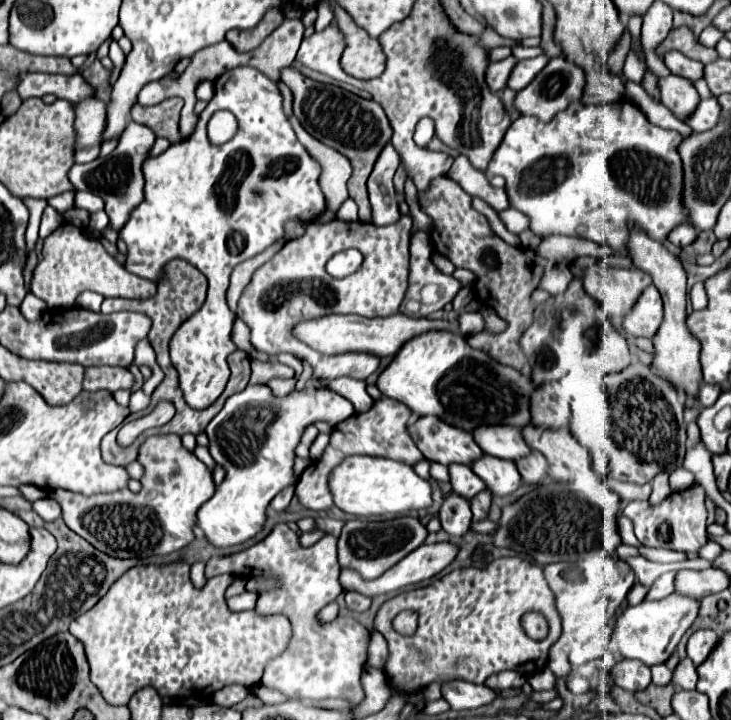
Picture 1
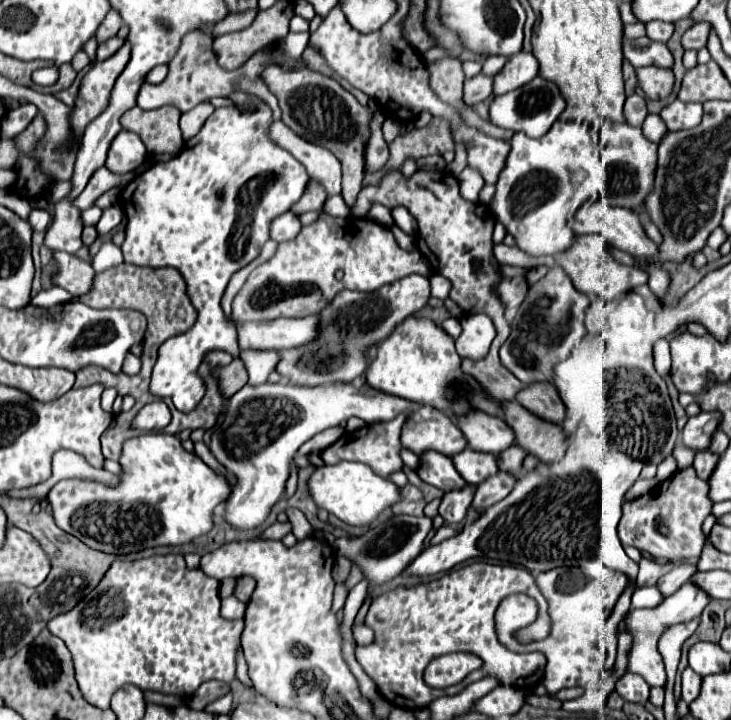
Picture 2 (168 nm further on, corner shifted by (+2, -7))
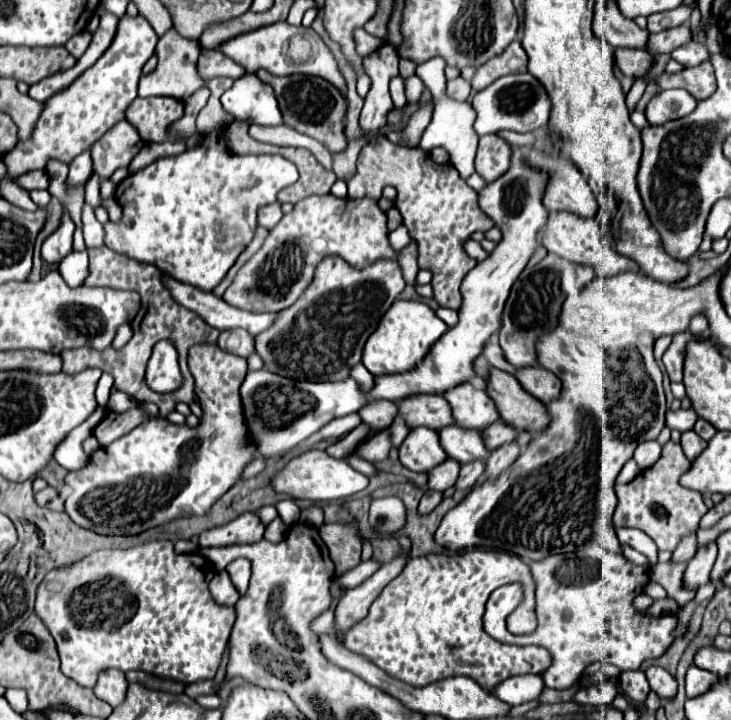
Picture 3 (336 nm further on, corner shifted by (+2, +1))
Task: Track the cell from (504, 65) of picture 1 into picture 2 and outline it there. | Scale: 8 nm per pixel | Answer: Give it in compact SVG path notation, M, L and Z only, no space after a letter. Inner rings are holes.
M478 74L464 82L464 96L462 96L464 104L474 106L474 104L486 100L488 96L492 96L492 78Z

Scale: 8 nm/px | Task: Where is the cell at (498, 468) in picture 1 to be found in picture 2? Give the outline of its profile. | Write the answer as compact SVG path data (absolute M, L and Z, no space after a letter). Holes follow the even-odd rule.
M470 448L452 456L452 462L454 462L456 470L460 472L460 476L464 476L464 480L474 486L480 484L482 480L486 480L490 474L498 472L496 456L488 456L484 452L472 452Z

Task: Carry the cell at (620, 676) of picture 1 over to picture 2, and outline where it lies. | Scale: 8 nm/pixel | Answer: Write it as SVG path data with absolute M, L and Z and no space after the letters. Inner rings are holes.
M626 672L618 682L616 682L616 692L626 700L626 702L638 702L646 704L650 686L642 676L636 676L632 672Z

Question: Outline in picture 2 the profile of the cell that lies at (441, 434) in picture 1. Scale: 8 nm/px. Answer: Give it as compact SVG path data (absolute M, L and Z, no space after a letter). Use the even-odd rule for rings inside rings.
M418 406L402 428L402 446L418 456L424 450L454 456L466 448L466 440L450 416L436 412L436 408Z

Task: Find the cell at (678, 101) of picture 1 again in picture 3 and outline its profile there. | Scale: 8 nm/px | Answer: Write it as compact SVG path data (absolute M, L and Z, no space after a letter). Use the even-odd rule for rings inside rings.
M620 48L620 50L616 50L616 64L626 76L644 78L654 64L654 54L646 52L646 50Z

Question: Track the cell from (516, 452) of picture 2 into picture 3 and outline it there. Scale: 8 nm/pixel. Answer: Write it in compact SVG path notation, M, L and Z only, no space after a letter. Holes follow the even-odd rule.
M500 422L500 424L492 424L492 428L488 428L488 432L482 432L482 438L484 438L484 444L486 448L492 452L508 442L514 442L518 436L516 430L508 428L508 424Z

